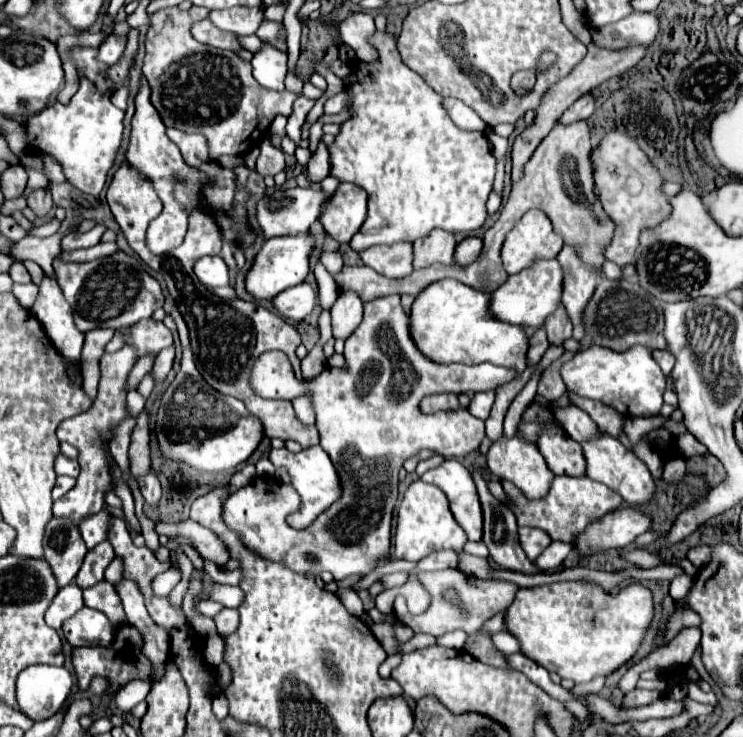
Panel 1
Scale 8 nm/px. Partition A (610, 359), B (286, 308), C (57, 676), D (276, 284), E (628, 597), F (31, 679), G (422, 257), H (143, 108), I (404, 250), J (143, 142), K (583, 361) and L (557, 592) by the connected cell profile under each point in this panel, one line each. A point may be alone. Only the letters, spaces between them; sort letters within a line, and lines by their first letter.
A K
B
C F
D
E L
G
H J
I

